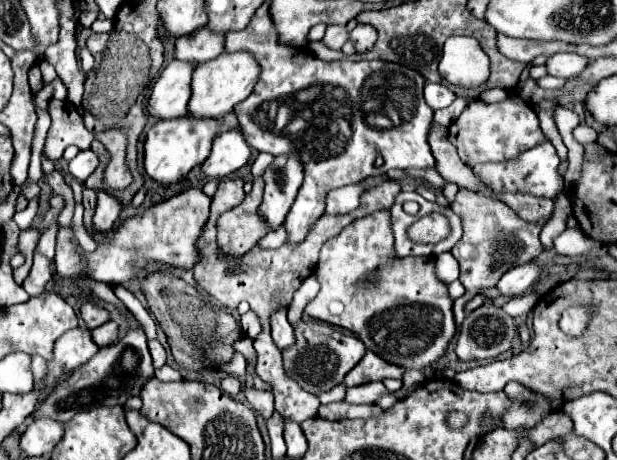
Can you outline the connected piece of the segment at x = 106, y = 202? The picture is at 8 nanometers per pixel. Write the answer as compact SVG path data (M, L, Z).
M99 192L97 196L97 210L93 214L93 228L105 236L107 232L113 230L115 220L119 218L121 212L121 204L117 204L117 200L113 196L109 196L107 192Z

